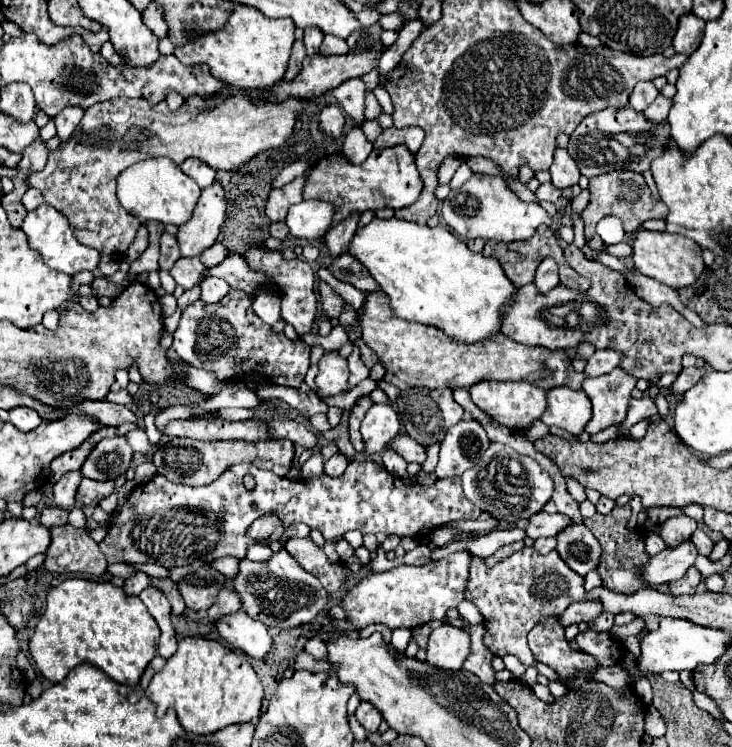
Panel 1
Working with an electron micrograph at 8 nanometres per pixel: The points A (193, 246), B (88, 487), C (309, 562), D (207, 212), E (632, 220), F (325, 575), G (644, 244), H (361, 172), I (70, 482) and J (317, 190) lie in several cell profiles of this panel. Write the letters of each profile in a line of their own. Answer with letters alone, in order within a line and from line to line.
A D
B
C F
E
G
H J
I

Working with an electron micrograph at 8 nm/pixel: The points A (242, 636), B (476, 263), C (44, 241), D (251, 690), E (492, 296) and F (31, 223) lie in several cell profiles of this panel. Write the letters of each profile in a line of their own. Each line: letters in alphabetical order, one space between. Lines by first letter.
A
B E
C F
D

